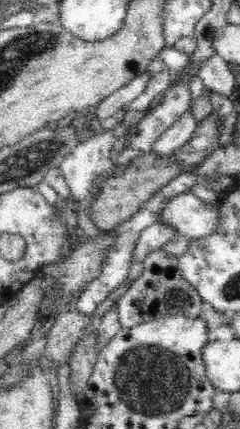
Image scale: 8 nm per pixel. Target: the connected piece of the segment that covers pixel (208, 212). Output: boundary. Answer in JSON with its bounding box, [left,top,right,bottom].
[159,191,221,240]

